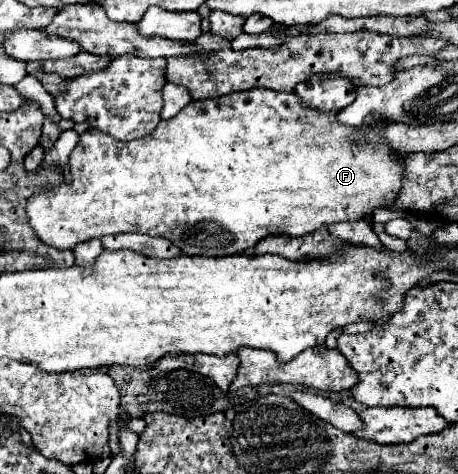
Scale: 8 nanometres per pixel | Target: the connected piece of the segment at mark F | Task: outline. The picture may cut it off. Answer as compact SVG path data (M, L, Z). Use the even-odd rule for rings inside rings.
M250 89L250 91L240 91L240 93L230 93L224 97L214 97L208 101L192 101L186 105L172 121L160 121L156 129L134 141L116 141L114 137L100 133L98 129L88 129L80 135L80 141L69 156L68 168L72 176L72 181L62 181L58 187L48 187L46 191L36 189L36 193L30 197L26 205L28 213L28 223L32 225L36 237L40 241L56 247L56 249L74 249L78 243L84 243L94 237L104 237L110 233L148 233L154 237L166 237L170 239L176 247L180 247L186 255L204 255L204 257L224 257L224 255L236 255L246 249L252 249L256 241L270 233L286 233L292 237L300 237L306 233L312 233L320 229L322 225L332 225L338 221L356 221L364 219L372 209L388 205L396 193L402 187L402 167L400 167L400 157L392 153L386 145L356 145L352 141L352 135L356 131L366 131L374 125L382 125L382 121L376 121L376 117L366 119L368 125L362 129L352 129L346 125L340 125L336 121L336 113L318 113L314 109L304 109L300 105L300 99L296 93L282 93L282 91L272 91L272 89Z

